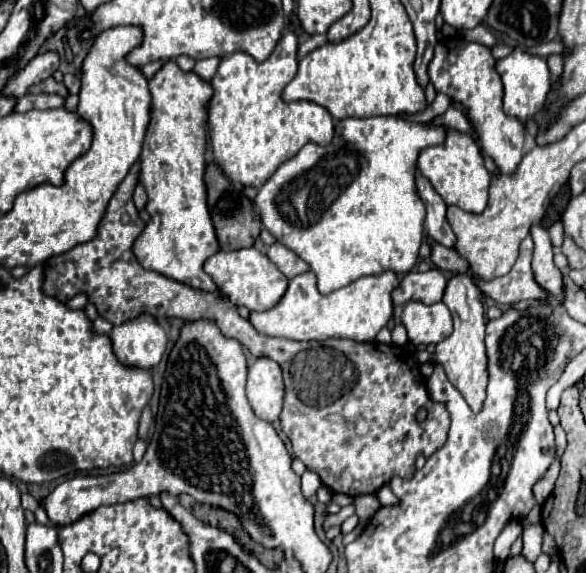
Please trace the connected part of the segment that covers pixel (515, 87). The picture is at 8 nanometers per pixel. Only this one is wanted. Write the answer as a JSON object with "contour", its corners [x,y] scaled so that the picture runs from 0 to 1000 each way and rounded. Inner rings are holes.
{"contour":[[[881,84],[870,98],[846,108],[846,122],[860,143],[860,195],[881,202],[887,213],[898,216],[925,192],[932,178],[932,164],[939,161],[942,150],[932,105],[922,98],[904,98],[891,84]]]}

